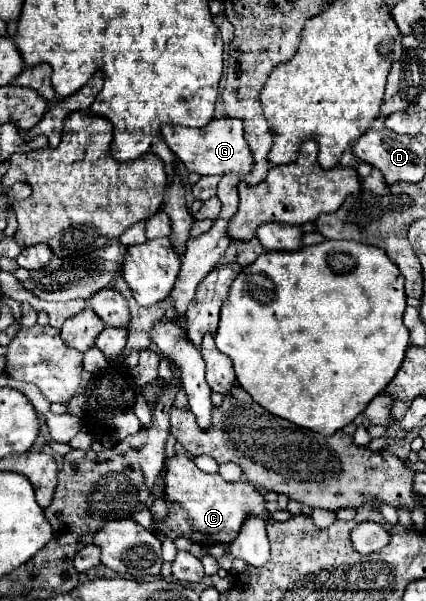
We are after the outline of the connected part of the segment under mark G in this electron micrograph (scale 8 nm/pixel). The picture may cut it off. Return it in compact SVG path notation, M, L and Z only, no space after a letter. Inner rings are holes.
M220 118L212 120L206 128L184 128L184 126L170 126L164 124L160 128L160 134L168 148L176 154L176 158L186 166L188 172L196 172L200 176L212 176L212 174L248 174L254 168L254 160L248 148L248 142L244 140L244 128L242 122L236 118Z

